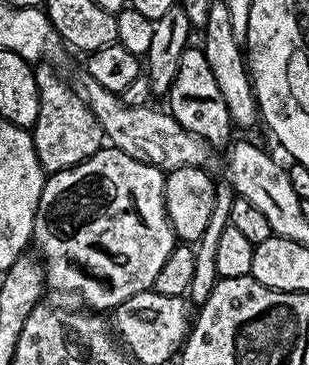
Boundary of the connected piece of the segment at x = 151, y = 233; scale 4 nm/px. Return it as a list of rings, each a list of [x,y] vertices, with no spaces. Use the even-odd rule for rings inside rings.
[[[113,148],[100,149],[88,160],[50,174],[42,183],[32,239],[33,245],[38,245],[45,285],[79,294],[94,312],[113,311],[128,296],[151,289],[176,245],[174,230],[166,219],[165,187],[166,180],[159,167],[149,166]]]

